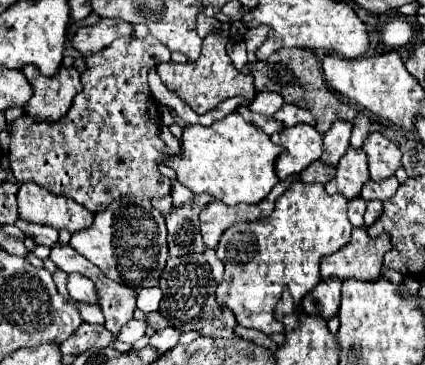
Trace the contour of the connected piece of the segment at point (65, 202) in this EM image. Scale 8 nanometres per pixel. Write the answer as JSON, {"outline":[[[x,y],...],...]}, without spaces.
{"outline":[[[22,182],[16,198],[22,220],[48,224],[56,230],[78,232],[88,228],[94,220],[94,216],[72,198],[52,194],[34,182]]]}

